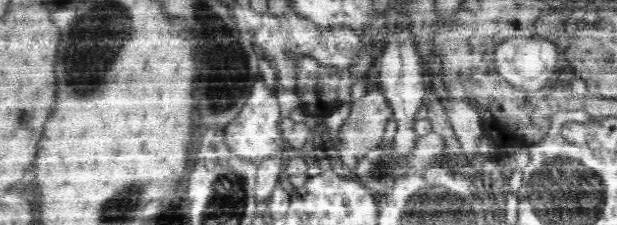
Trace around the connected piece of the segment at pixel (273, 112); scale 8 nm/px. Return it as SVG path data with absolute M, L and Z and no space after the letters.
M260 77L251 90L250 98L239 114L233 119L231 126L226 126L226 142L229 143L231 151L247 161L259 163L267 157L283 154L283 148L287 147L279 126L281 116L279 115L279 103L276 92L269 90L262 83Z

